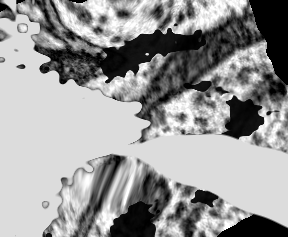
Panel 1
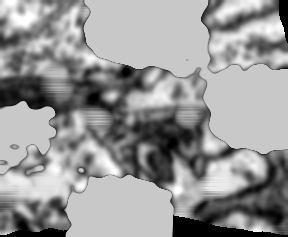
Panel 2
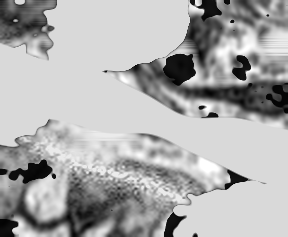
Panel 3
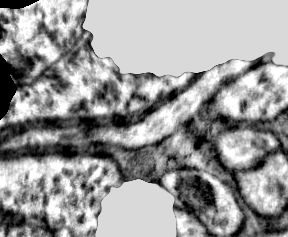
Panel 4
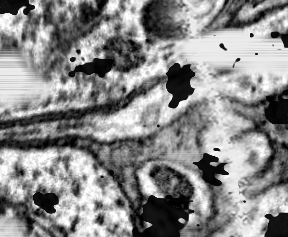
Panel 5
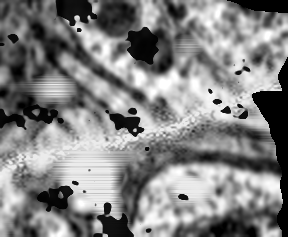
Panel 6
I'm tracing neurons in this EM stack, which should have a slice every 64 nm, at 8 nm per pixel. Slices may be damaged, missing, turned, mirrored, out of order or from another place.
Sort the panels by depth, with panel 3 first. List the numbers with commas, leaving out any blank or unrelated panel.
3, 1, 2, 4, 5, 6

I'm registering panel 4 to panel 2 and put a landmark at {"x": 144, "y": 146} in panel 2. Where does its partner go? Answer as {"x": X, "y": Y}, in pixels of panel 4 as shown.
{"x": 180, "y": 186}

